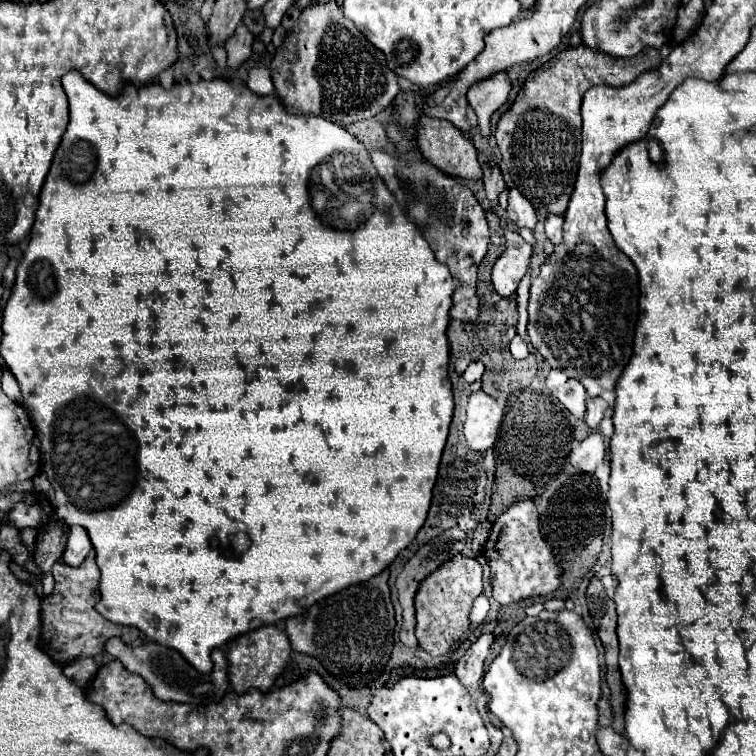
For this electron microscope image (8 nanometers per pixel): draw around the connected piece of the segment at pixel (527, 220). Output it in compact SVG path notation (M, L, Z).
M509 188L509 206L507 206L507 214L509 218L519 226L519 228L535 228L537 224L537 216L535 216L535 208L531 206L531 202L527 198L523 198L523 194L517 188Z

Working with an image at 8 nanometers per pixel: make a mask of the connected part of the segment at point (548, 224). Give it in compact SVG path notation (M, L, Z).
M549 214L545 218L545 234L553 244L561 244L561 240L563 240L563 216Z

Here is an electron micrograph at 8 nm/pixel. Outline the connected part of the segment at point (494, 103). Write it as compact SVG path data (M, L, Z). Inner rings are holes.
M505 72L495 74L487 80L481 80L475 86L471 86L471 90L467 94L467 102L473 108L473 112L477 114L479 130L483 136L489 136L491 114L507 102L509 90L511 90L511 80L507 78Z

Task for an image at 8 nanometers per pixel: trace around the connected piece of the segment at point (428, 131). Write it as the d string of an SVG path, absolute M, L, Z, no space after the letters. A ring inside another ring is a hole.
M421 116L419 126L417 126L417 146L429 162L433 162L437 168L441 168L443 172L447 172L451 176L457 176L463 180L481 180L483 178L473 142L447 120Z

